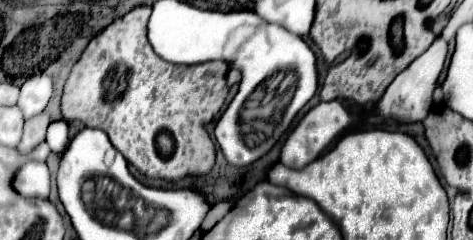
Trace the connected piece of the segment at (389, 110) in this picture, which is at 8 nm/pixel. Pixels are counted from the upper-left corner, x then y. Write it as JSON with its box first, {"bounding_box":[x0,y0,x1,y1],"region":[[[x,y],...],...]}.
{"bounding_box":[373,37,447,123],"region":[[[437,37],[433,41],[433,45],[423,55],[419,55],[407,69],[403,69],[393,79],[393,83],[387,87],[385,95],[381,97],[381,101],[377,103],[377,109],[373,113],[383,115],[387,119],[401,121],[401,123],[417,123],[417,121],[423,121],[429,115],[429,109],[431,109],[431,93],[433,93],[435,83],[439,79],[439,73],[443,69],[445,57],[447,57],[447,43],[441,37]]]}

